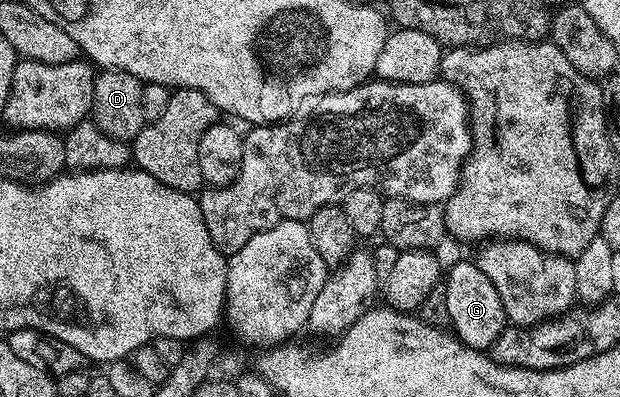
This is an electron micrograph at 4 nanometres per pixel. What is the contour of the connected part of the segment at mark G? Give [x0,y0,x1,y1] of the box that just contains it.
[444,260,508,351]

